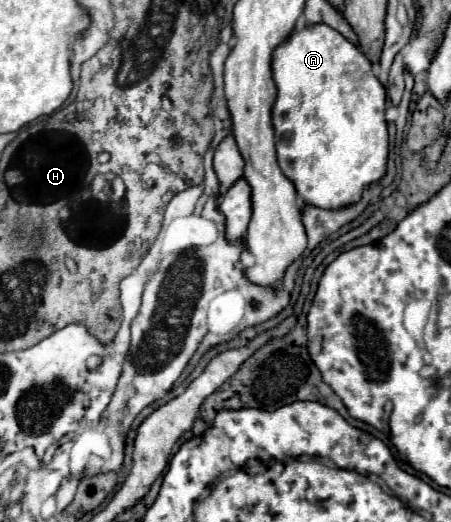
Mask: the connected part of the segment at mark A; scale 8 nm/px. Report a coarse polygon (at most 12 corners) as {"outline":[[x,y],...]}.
{"outline":[[328,24],[272,54],[278,164],[336,210],[386,174],[386,92]]}

